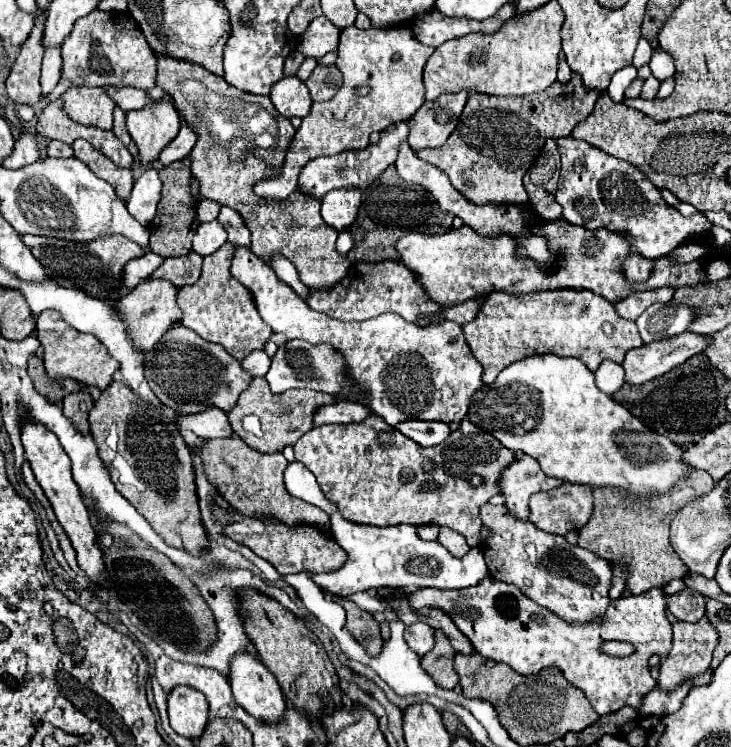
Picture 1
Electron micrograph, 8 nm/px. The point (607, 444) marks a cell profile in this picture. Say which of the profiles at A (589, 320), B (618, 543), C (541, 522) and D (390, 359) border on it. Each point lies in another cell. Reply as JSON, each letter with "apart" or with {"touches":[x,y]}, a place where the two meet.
{"A":{"touches":[540,354]},"B":{"touches":[665,491]},"C":{"touches":[579,484]},"D":{"touches":[470,400]}}

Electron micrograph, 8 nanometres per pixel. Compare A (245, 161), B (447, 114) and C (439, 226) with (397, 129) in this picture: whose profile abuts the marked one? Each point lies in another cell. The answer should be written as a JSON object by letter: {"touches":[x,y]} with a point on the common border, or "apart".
{"A":{"touches":[308,195]},"B":{"touches":[408,130]},"C":{"touches":[377,177]}}

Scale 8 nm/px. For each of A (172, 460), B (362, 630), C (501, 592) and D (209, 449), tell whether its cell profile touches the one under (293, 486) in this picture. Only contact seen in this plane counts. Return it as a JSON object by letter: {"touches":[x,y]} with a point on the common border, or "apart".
{"A":"apart","B":{"touches":[338,596]},"C":{"touches":[448,589]},"D":{"touches":[305,500]}}

